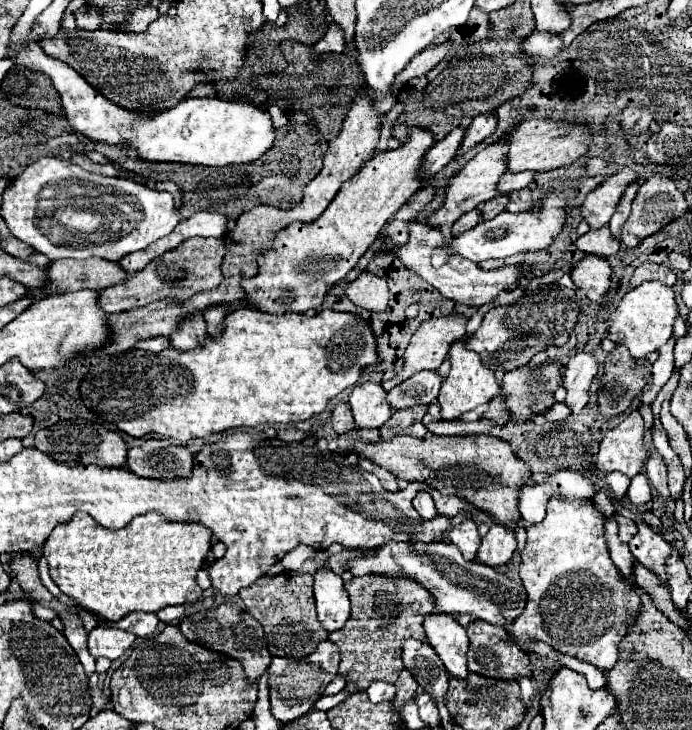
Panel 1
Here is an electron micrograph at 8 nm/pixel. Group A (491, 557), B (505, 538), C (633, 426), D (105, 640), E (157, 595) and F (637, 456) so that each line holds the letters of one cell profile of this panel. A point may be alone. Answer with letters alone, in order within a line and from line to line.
A B
C F
D
E

